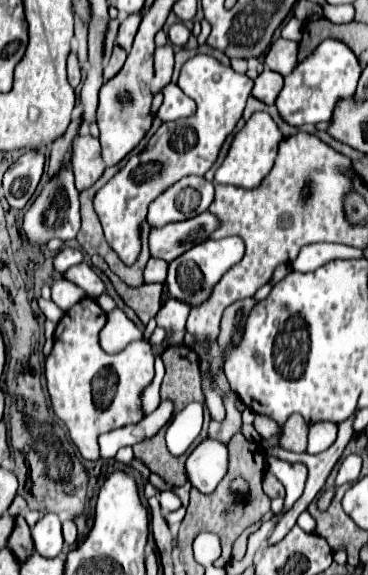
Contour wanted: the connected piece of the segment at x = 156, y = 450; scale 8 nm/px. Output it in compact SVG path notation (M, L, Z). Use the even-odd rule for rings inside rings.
M204 411L204 421L200 435L194 440L189 450L182 457L174 457L168 451L165 443L166 427L163 427L156 437L136 443L134 445L134 455L140 459L152 473L164 477L172 485L184 485L186 483L186 463L190 453L208 436L208 423L210 423L210 413Z

